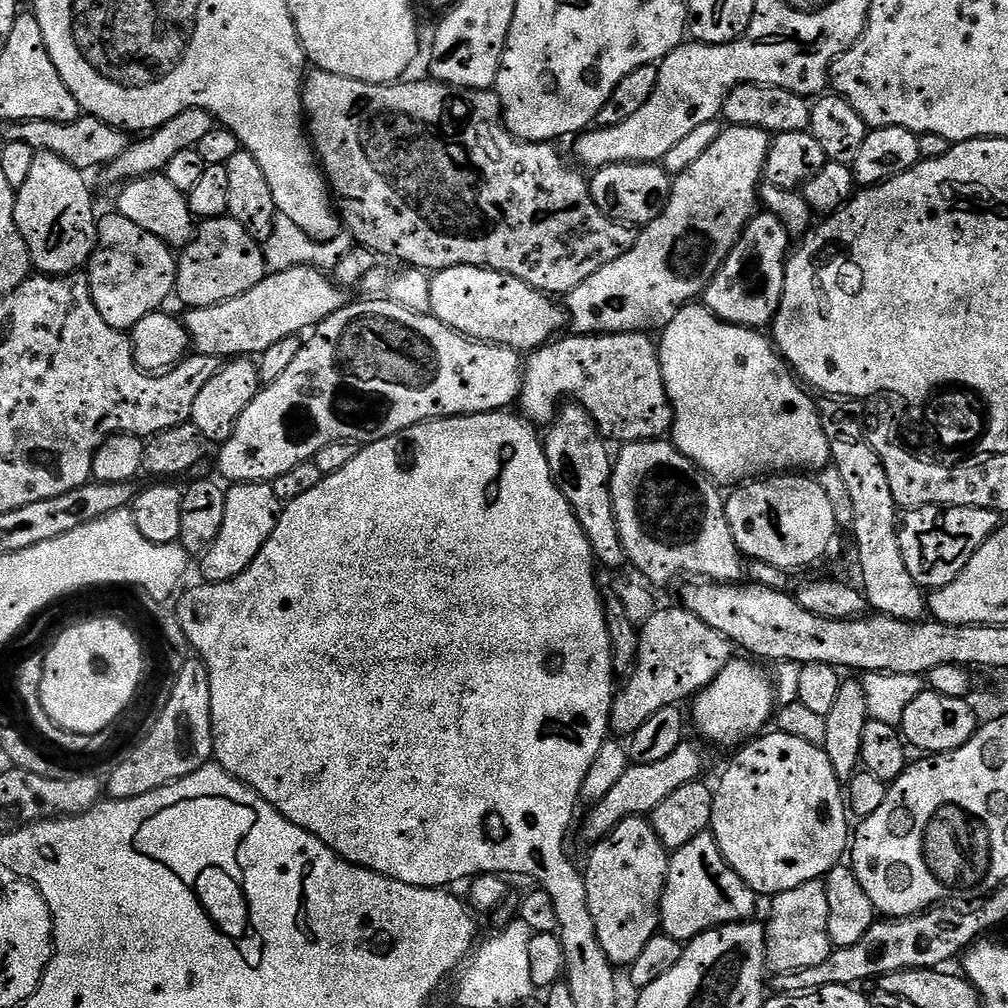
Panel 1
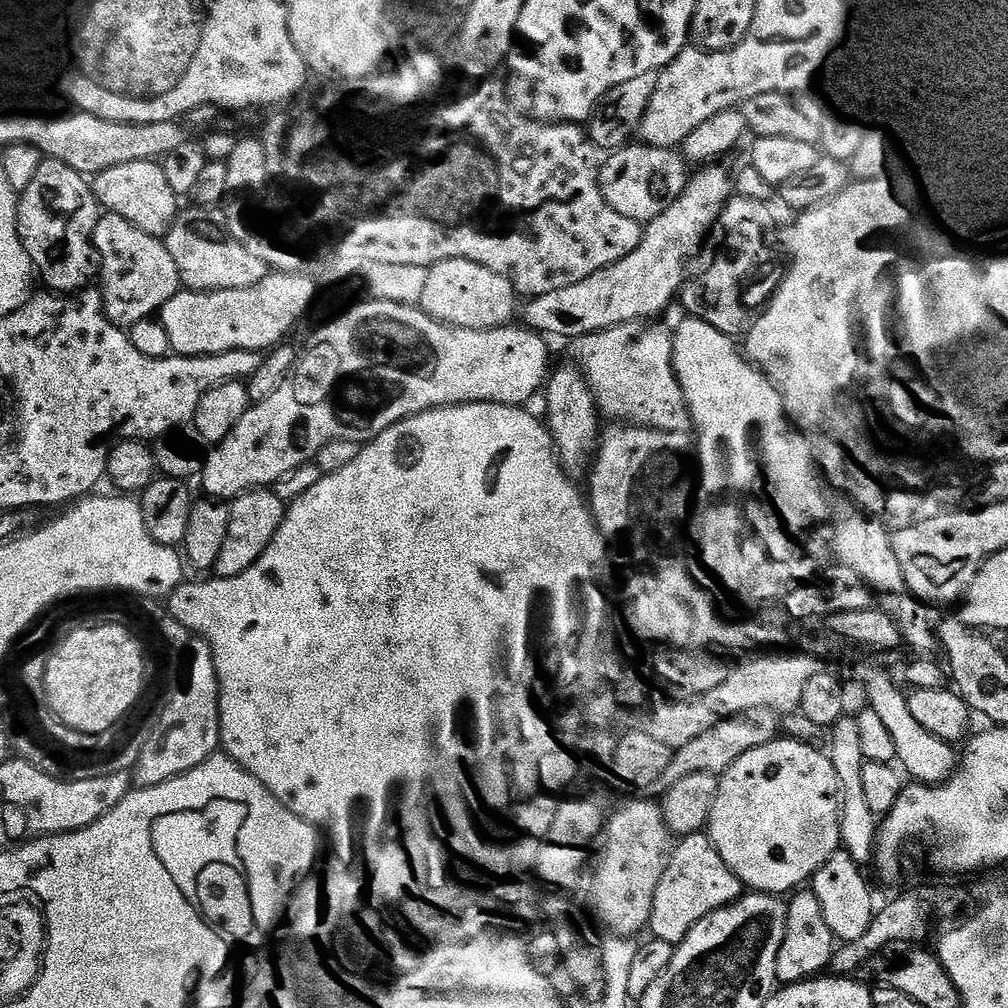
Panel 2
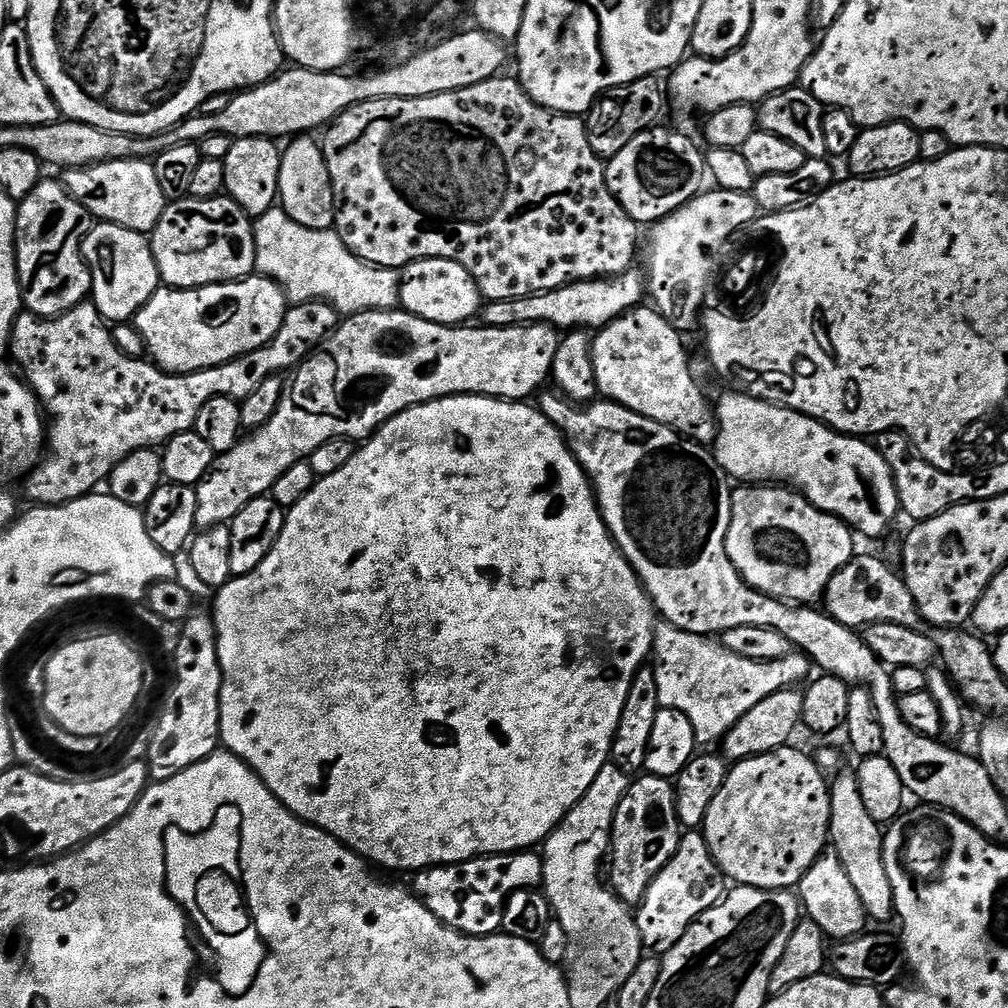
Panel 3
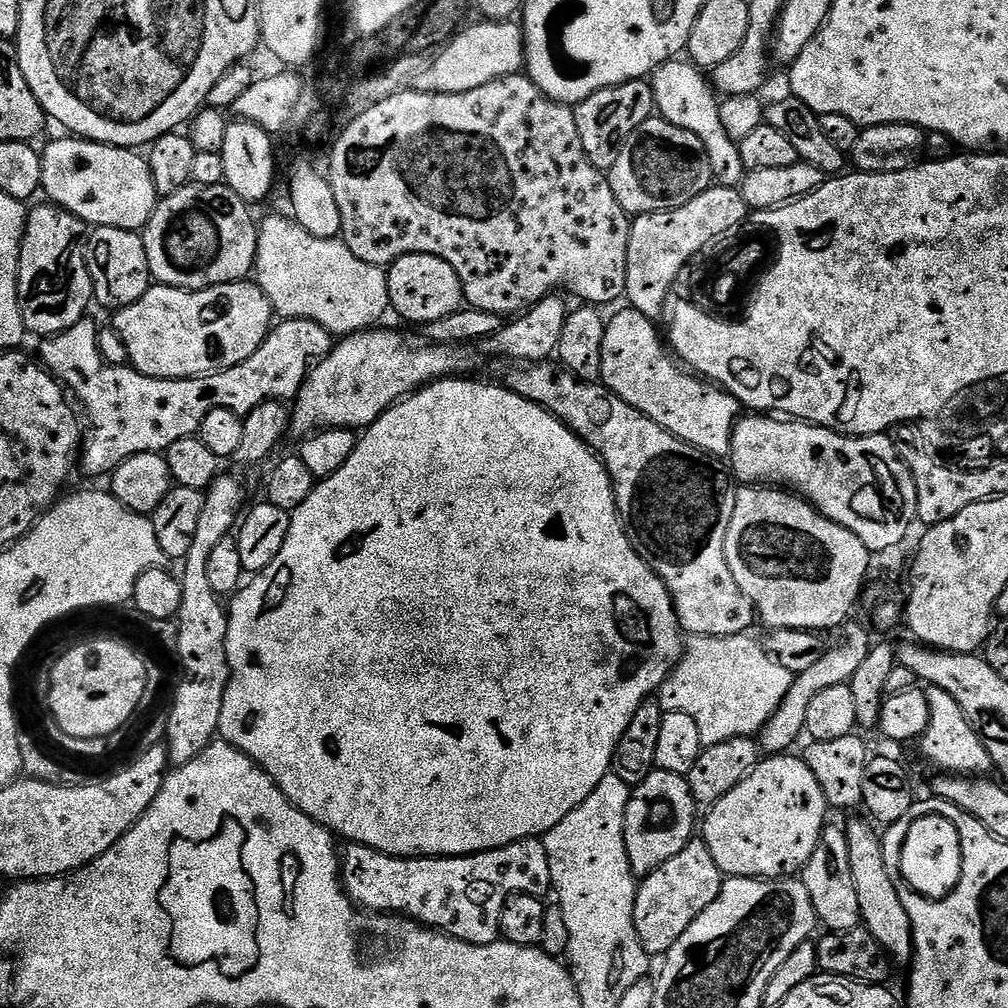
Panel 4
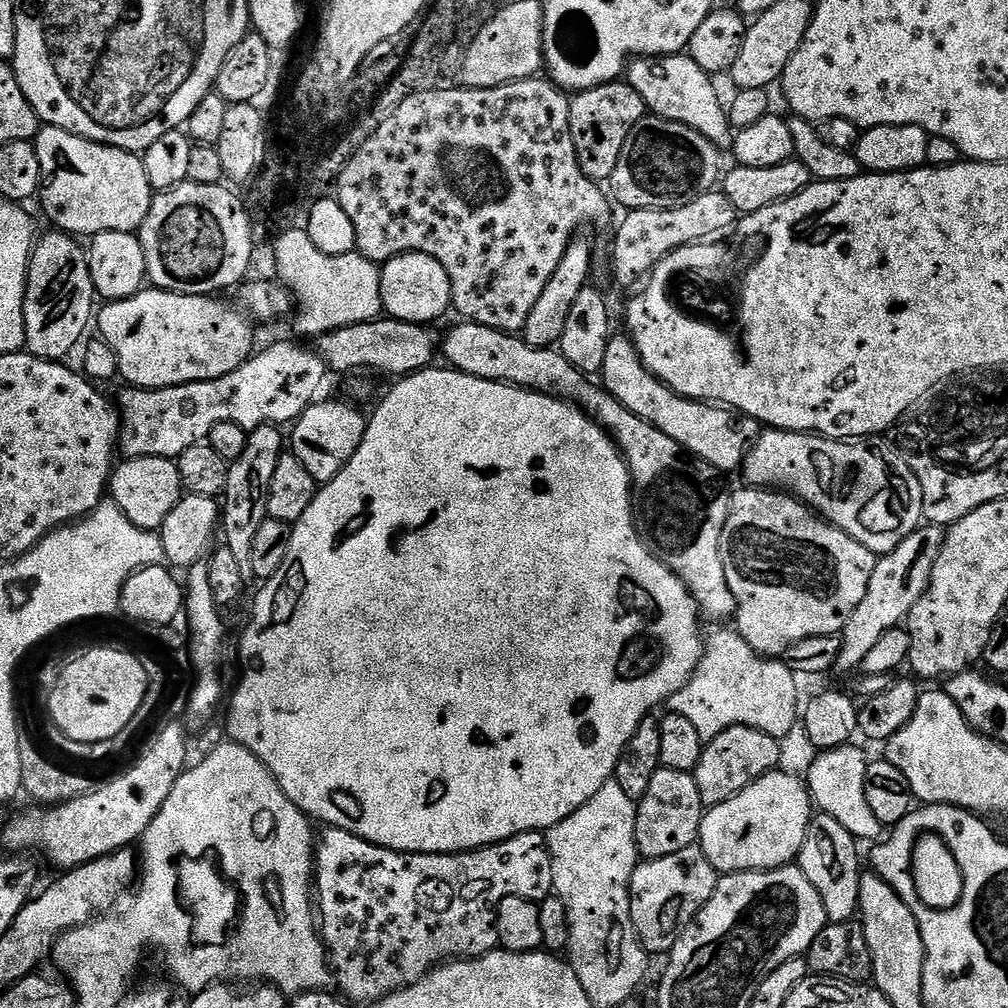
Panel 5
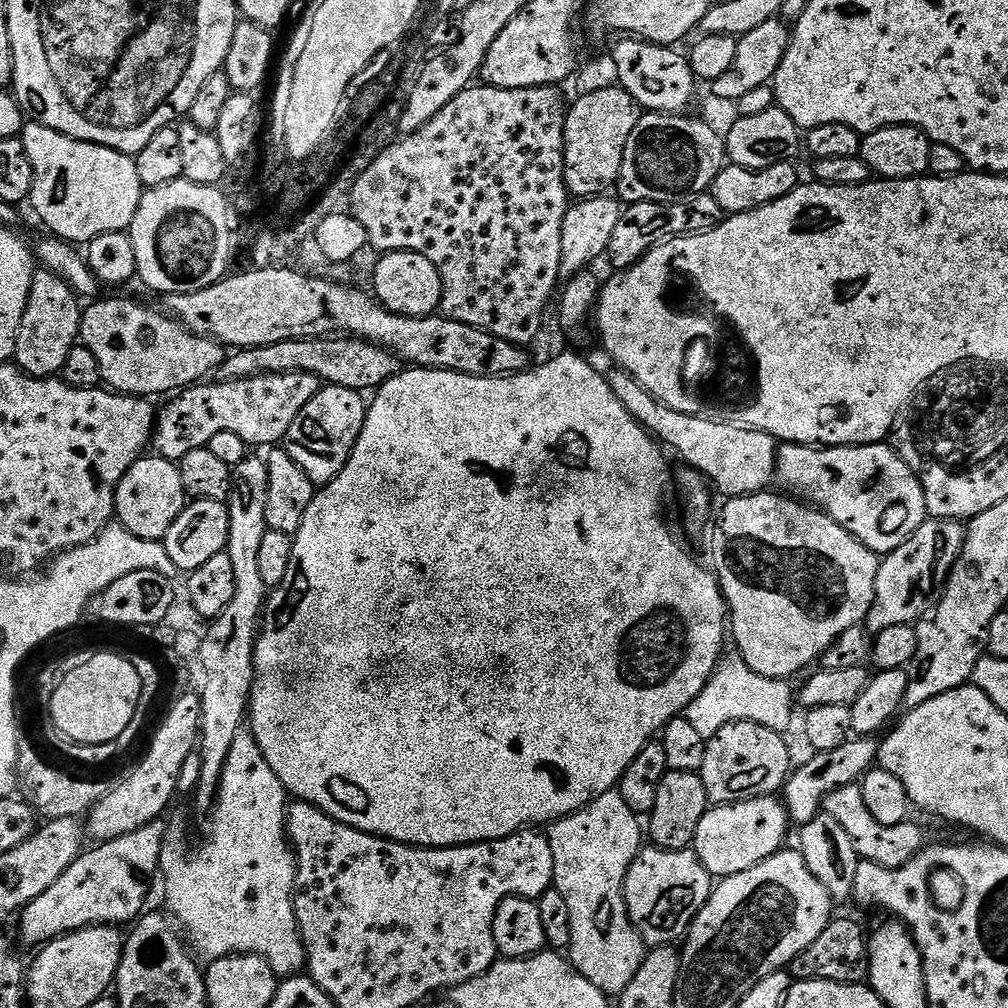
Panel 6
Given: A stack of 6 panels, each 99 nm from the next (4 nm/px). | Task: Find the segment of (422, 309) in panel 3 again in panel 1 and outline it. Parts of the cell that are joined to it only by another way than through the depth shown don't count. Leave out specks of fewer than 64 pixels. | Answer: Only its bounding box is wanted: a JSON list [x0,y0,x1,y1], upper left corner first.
[430,266,562,354]

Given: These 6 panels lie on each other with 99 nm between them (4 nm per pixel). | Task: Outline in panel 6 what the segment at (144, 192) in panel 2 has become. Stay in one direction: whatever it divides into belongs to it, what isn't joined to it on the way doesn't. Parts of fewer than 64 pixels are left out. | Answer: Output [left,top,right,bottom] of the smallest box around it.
[22,122,142,246]

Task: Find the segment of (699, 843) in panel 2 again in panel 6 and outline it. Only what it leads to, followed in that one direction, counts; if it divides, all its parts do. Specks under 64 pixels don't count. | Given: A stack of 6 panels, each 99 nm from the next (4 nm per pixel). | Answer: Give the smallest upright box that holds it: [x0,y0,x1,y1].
[624,846,714,946]

